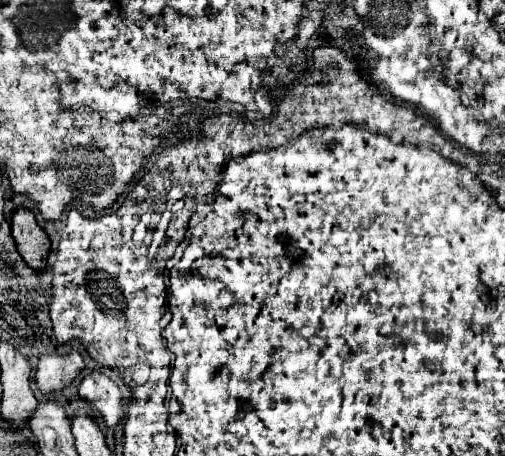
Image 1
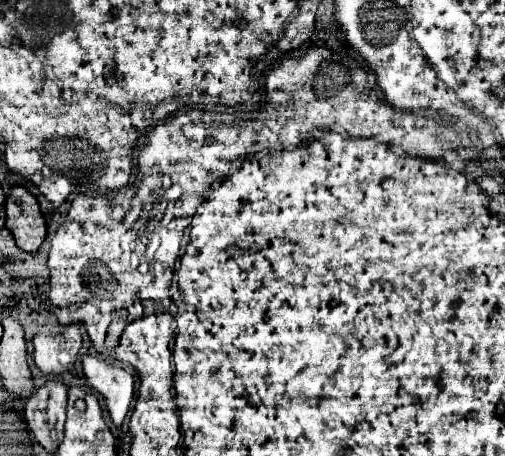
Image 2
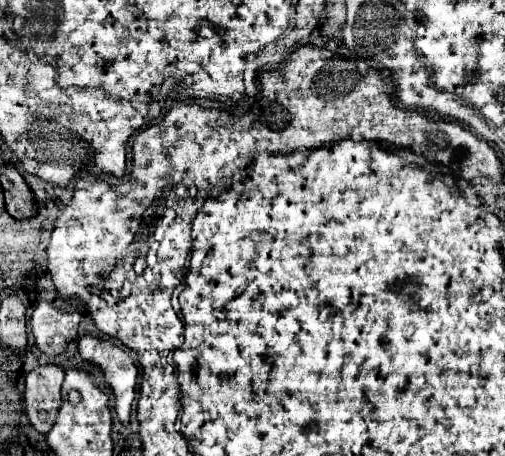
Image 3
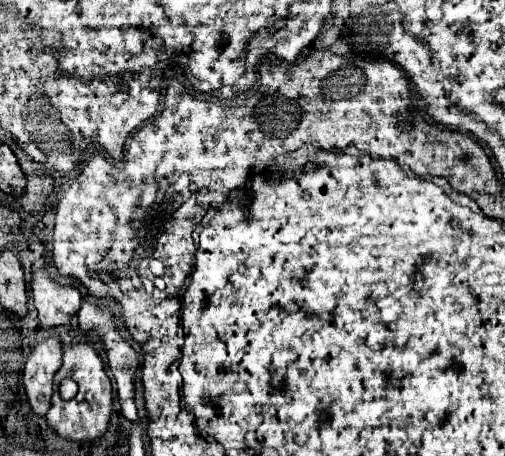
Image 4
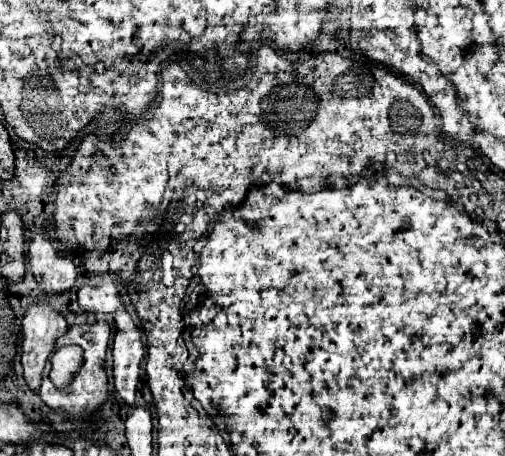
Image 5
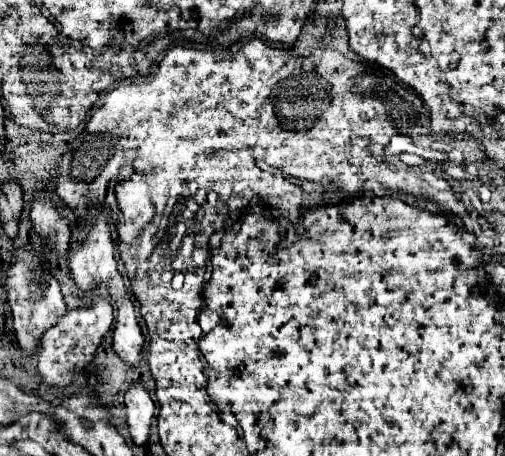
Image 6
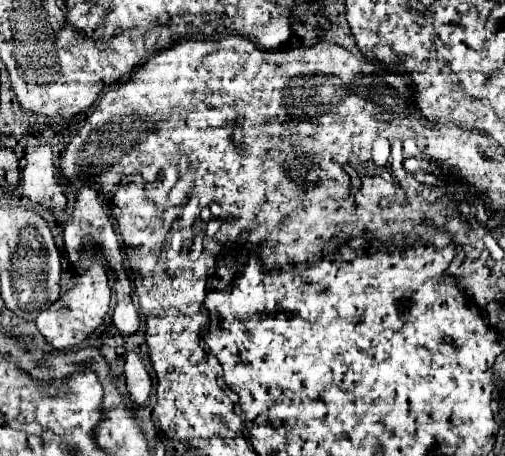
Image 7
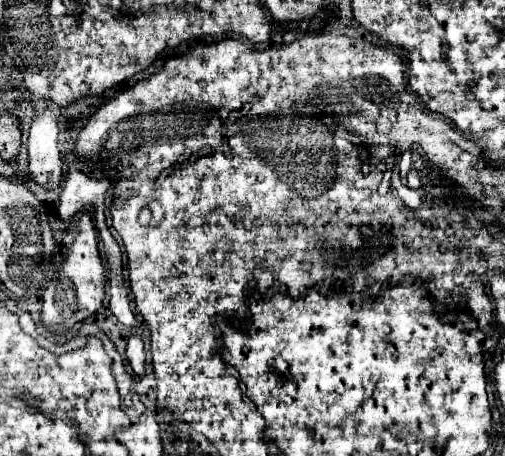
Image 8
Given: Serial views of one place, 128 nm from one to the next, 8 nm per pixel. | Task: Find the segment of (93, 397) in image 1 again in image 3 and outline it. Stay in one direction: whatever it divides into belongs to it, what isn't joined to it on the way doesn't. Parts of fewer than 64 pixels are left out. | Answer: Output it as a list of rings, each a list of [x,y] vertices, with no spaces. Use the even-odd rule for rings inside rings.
[[[82,334],[78,338],[78,350],[84,360],[102,368],[106,382],[116,394],[118,420],[122,424],[128,424],[132,402],[136,396],[136,376],[138,376],[130,352],[92,334]]]

